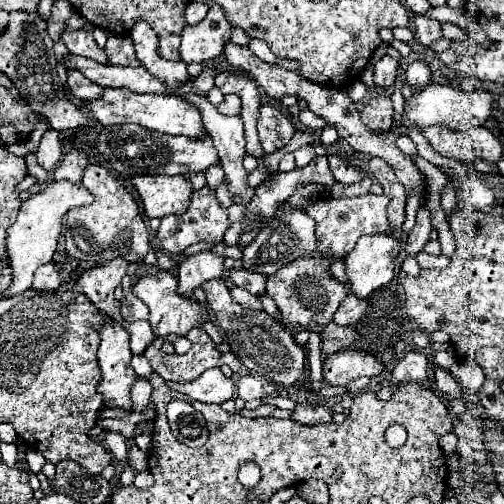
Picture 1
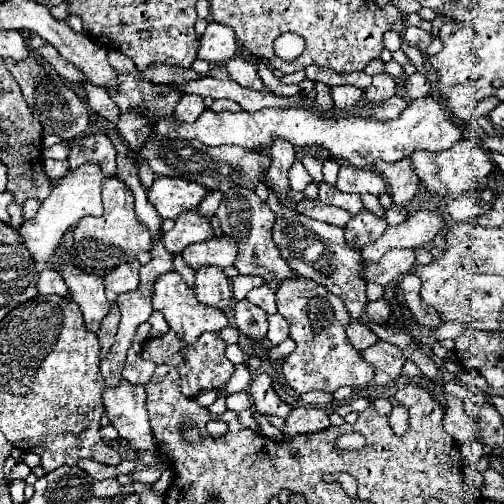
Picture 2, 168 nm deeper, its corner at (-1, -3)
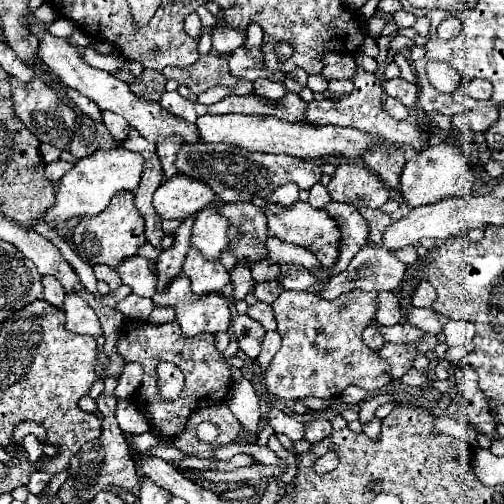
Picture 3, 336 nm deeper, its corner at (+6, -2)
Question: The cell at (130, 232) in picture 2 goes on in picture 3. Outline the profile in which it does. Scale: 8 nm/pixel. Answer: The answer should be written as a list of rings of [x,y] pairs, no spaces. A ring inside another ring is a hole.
[[[124,190],[120,194],[114,194],[112,202],[108,204],[108,208],[104,212],[96,214],[92,218],[80,220],[80,224],[74,230],[72,240],[74,240],[74,252],[90,266],[106,264],[110,268],[116,268],[126,258],[134,256],[138,252],[138,248],[146,244],[146,236],[144,236],[144,218],[134,206],[132,192]]]

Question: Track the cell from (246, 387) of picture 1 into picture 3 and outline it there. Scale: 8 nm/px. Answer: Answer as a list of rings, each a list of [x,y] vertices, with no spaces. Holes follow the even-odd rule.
[[[272,408],[268,414],[268,422],[276,434],[286,434],[292,442],[300,442],[304,436],[304,422],[300,422],[298,418],[292,418],[280,410]]]

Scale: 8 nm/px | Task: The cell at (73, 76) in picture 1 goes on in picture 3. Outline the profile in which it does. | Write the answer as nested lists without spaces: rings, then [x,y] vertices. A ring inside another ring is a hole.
[[[102,112],[102,120],[106,124],[106,128],[110,130],[110,134],[120,142],[124,138],[128,138],[130,134],[130,126],[128,122],[124,122],[124,118],[120,118],[118,114],[110,114],[110,112]]]

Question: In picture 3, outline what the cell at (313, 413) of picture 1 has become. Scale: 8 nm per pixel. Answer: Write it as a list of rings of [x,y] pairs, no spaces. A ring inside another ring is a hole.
[[[312,420],[306,422],[306,440],[308,442],[320,442],[332,434],[332,424],[326,420]]]

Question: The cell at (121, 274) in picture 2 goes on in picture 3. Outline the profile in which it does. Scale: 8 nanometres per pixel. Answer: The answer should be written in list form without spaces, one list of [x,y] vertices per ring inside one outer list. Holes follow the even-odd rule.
[[[132,256],[128,260],[124,260],[116,270],[122,278],[124,284],[128,284],[134,294],[138,296],[154,296],[156,294],[156,274],[152,272],[154,262],[140,258],[140,256]]]

